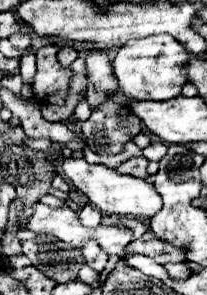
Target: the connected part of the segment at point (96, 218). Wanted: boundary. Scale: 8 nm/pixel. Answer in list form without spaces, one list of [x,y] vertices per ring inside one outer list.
[[[93,206],[81,208],[79,218],[81,218],[81,224],[85,224],[85,226],[89,226],[89,228],[93,228],[93,226],[97,226],[97,224],[101,222],[101,214],[99,214]]]

